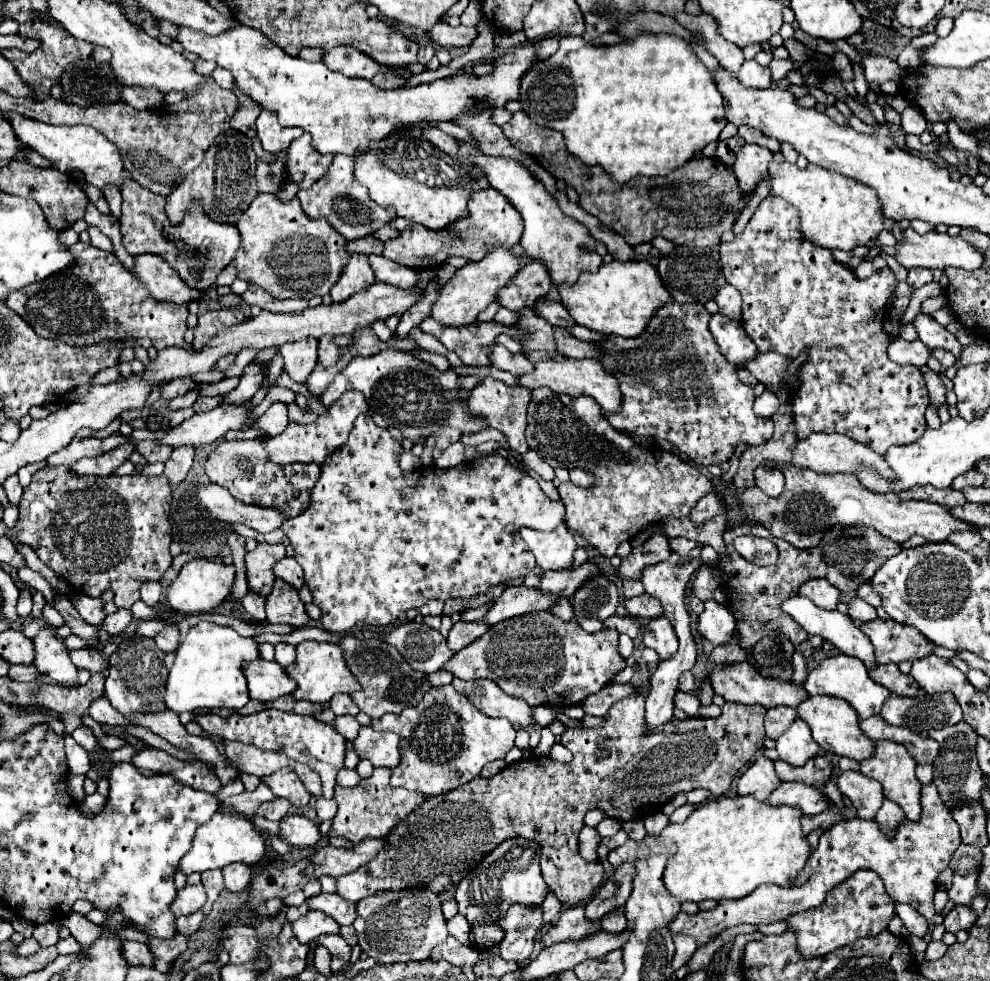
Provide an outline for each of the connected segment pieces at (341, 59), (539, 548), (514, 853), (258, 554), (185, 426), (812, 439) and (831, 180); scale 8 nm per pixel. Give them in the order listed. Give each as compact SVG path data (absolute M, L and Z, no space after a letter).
M348 46L324 50L322 62L328 68L332 68L334 72L340 72L340 74L350 76L350 78L372 80L376 74L384 74L384 72L392 72L392 74L396 74L400 78L412 76L412 72L406 70L406 68L394 68L394 66L376 64L376 60L372 60L370 56L364 56L364 52L360 52L356 48L348 48Z
M560 524L550 532L522 528L520 536L528 544L530 552L536 558L536 564L542 570L556 570L556 568L564 570L572 564L576 540L566 524Z
M512 838L498 844L498 848L484 856L480 864L460 880L454 898L458 902L458 912L464 912L470 924L494 924L494 920L498 920L514 902L540 906L546 892L548 888L538 866L538 844L526 838Z
M260 542L256 550L246 554L246 574L250 590L268 596L274 584L272 566L286 556L284 544L266 544Z
M216 406L210 412L194 414L180 426L160 436L160 444L178 446L202 446L222 438L228 430L238 430L248 418L246 406Z
M814 432L804 440L796 440L796 444L792 446L792 464L812 468L812 470L824 472L824 474L834 474L834 472L850 472L852 474L856 470L856 464L868 464L868 466L876 468L876 472L880 476L886 476L886 478L894 476L880 454L876 454L868 446L864 446L860 442L854 442L854 440L850 440L848 436L842 436L842 434L824 434L824 432L818 434L818 432Z
M776 152L770 162L770 194L786 198L800 212L802 236L822 248L852 250L854 246L864 246L882 230L892 230L894 226L894 220L884 220L878 196L872 188L816 164L808 164L800 170L796 164L786 162L780 152Z

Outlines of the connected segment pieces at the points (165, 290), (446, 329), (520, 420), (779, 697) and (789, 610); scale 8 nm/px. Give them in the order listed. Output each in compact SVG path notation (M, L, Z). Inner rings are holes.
M152 254L134 256L132 274L148 288L150 296L156 300L184 304L200 298L200 292L188 288L180 280L180 276L164 260L160 260L160 256Z
M432 316L420 324L420 330L438 338L448 350L456 352L458 358L468 366L484 366L488 360L488 346L496 340L498 334L506 332L512 338L518 338L520 332L514 326L502 326L496 322L478 322L470 326L444 326Z
M490 376L482 378L482 382L470 392L470 398L468 398L468 406L474 414L480 414L480 416L486 416L490 426L504 432L506 438L508 438L508 444L512 446L512 450L516 452L526 452L528 450L528 444L524 440L524 428L526 428L526 410L528 410L528 402L530 402L530 390L524 388L524 386L508 386L504 382L498 382ZM494 402L496 402L496 408L494 408Z
M748 662L742 664L724 664L720 668L714 668L710 672L710 682L712 688L718 696L722 696L728 702L740 702L740 704L760 704L764 708L774 708L774 706L798 706L804 698L808 698L808 692L802 686L794 686L792 682L780 682L780 680L768 680L762 678Z
M792 596L788 600L784 600L782 604L782 610L786 614L790 614L808 634L818 634L822 636L824 640L830 640L836 648L840 648L840 652L848 654L848 656L856 656L860 658L868 670L872 670L876 664L874 664L874 648L872 648L872 642L868 640L866 634L860 632L860 628L850 620L850 616L838 612L838 610L824 610L824 608L818 608L816 604L812 604L812 600L804 598L804 596Z

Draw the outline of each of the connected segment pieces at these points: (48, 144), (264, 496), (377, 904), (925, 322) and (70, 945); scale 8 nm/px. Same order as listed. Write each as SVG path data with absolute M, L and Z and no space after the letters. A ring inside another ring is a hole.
M4 112L4 116L10 120L12 130L16 132L16 138L24 144L30 146L32 150L36 150L40 156L44 156L48 162L52 162L52 166L60 172L74 172L74 170L82 170L86 176L86 182L90 182L96 188L104 188L106 184L114 184L114 186L122 186L130 176L124 172L122 166L122 158L118 148L106 138L102 136L98 130L94 130L87 125L52 125L46 122L38 122L14 112Z
M232 440L220 442L206 460L206 474L212 482L230 490L230 494L244 502L256 506L272 506L284 510L290 518L298 516L310 502L310 492L320 476L320 466L316 464L272 464L268 462L262 440Z
M404 888L402 892L376 892L376 896L368 896L356 904L356 920L354 928L360 940L362 950L376 958L380 964L388 962L410 962L410 960L428 960L434 946L448 938L446 920L440 908L440 894L432 892L430 888Z
M918 314L914 318L914 328L918 332L918 338L932 350L932 348L946 348L950 350L956 358L960 356L960 342L944 328L940 326L932 316L926 316L926 314Z
M68 936L66 940L60 940L56 944L56 948L58 948L60 954L72 954L72 952L80 952L82 950L82 946L76 944L76 940L72 940L72 936Z

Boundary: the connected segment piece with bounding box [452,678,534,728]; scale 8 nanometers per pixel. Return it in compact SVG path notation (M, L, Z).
M454 678L452 686L456 688L456 692L466 694L466 696L478 694L478 710L482 710L488 716L508 718L512 724L518 724L522 728L534 724L530 706L520 698L512 698L512 696L504 694L500 690L500 686L492 680L464 682L460 678Z

